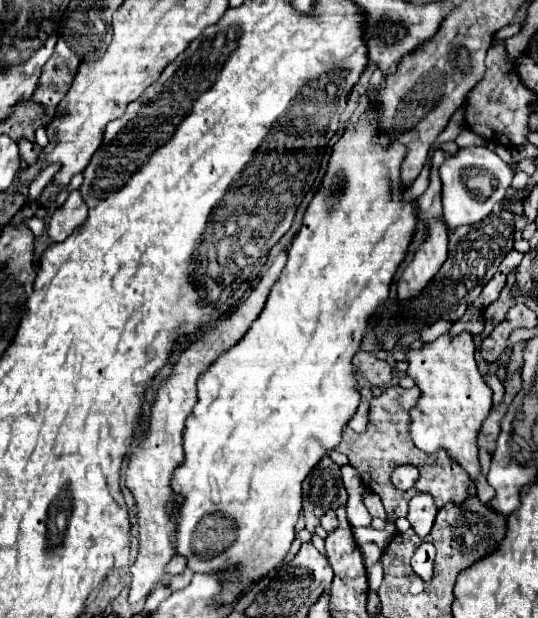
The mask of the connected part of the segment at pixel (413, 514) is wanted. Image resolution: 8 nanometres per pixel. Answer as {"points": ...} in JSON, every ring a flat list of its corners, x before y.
{"points":[[416,493,412,499,410,499,410,507,408,507,408,521,410,525,414,527,414,531,424,539,430,529,432,529,432,523,436,519,436,513,438,513,438,507,434,503,434,497,430,493]]}

